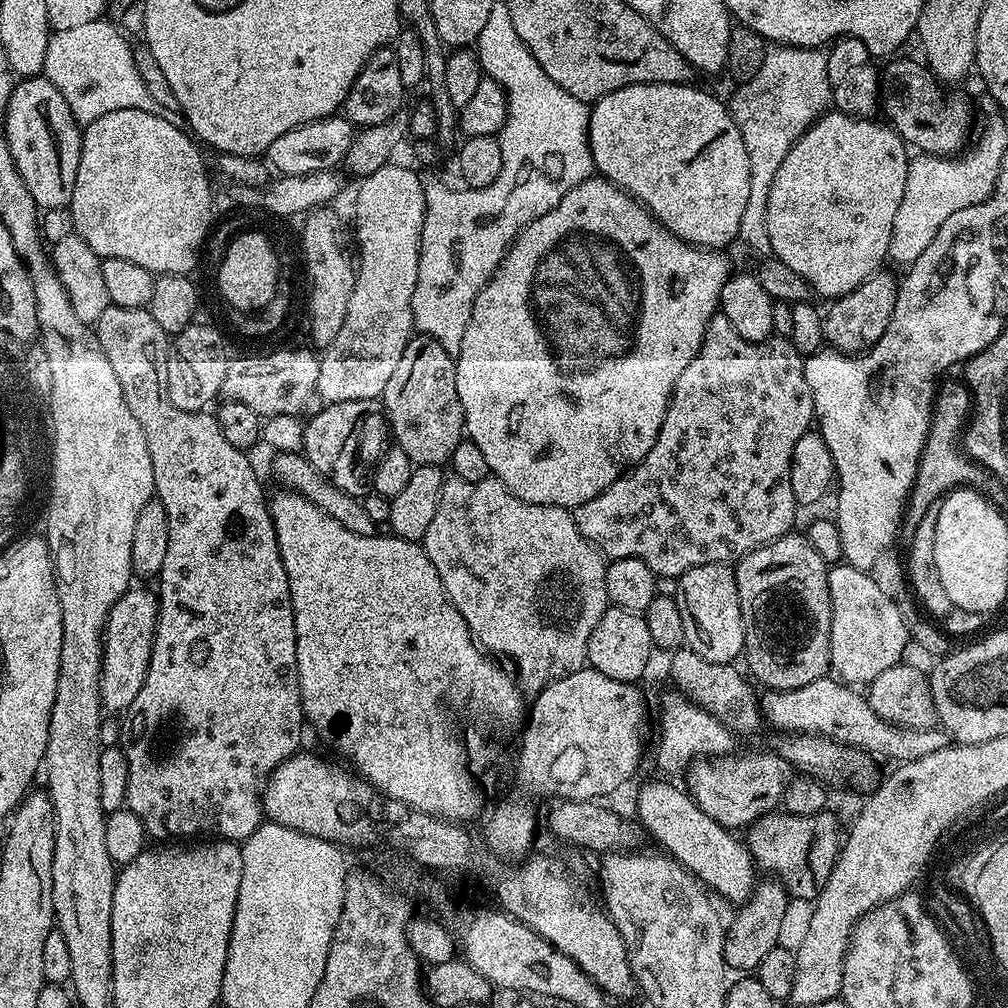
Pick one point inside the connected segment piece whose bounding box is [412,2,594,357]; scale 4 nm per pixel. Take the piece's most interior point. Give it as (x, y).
(467, 231)

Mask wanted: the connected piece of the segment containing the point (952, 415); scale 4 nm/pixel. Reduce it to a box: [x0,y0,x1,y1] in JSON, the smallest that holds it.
[916,379,982,493]

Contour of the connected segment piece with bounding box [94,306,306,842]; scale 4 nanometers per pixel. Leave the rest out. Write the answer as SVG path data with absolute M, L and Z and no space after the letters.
M110 306L106 310L102 310L102 318L98 318L98 322L94 325L94 331L98 342L102 346L102 350L106 354L106 359L110 362L110 366L114 370L114 375L118 378L118 386L122 386L122 398L126 398L126 406L130 406L130 420L138 429L139 435L146 438L146 450L150 450L150 466L154 466L154 486L156 487L154 496L155 499L162 502L162 506L166 510L166 518L170 522L170 542L166 545L166 558L162 562L162 570L158 573L158 581L160 580L160 588L158 587L158 603L160 605L160 617L156 623L156 637L154 638L154 646L150 654L150 666L146 674L146 682L142 682L142 690L138 690L138 698L134 698L134 702L130 702L126 715L122 720L122 747L124 757L130 766L130 782L126 786L126 798L128 799L127 807L134 814L138 814L138 818L142 822L145 833L149 837L152 836L153 841L168 842L171 836L192 836L188 838L196 838L199 832L205 832L205 837L219 838L221 840L231 840L233 842L243 842L250 838L250 834L254 834L254 830L258 830L260 824L265 819L264 805L262 803L262 789L269 776L272 775L274 769L280 765L283 760L296 755L301 751L302 744L300 739L304 736L304 728L306 729L306 721L304 718L304 704L300 701L300 683L298 682L298 666L296 665L296 631L294 630L294 610L292 609L292 599L290 598L290 586L286 578L286 570L280 561L280 551L278 550L278 538L276 531L272 525L272 513L270 511L270 500L264 496L264 488L260 485L260 480L256 477L256 472L252 469L252 464L247 460L245 453L239 448L230 446L230 442L226 442L222 430L218 426L215 415L211 411L205 410L202 412L187 412L186 410L178 410L178 406L174 406L174 402L170 402L168 397L168 387L166 386L166 362L168 361L168 345L170 343L169 333L162 330L162 326L158 326L158 322L154 322L154 314L150 314L147 308L123 308L122 306Z

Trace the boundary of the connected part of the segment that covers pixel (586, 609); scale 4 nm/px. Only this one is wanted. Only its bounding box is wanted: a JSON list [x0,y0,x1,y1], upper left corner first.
[422,478,610,693]

